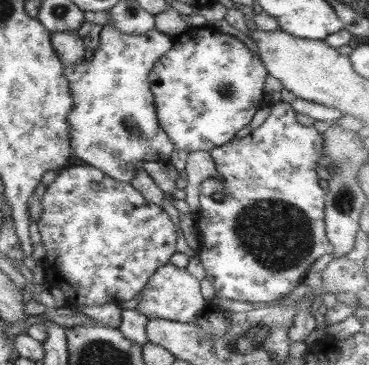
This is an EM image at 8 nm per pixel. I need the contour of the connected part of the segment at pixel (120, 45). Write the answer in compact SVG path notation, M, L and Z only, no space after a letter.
M104 24L99 32L99 45L92 51L91 59L81 59L71 65L71 67L63 67L63 78L67 80L69 84L69 96L73 100L73 109L67 114L67 124L69 124L69 142L72 152L82 161L83 164L90 165L99 171L102 171L105 175L108 175L111 179L117 181L122 181L123 183L129 184L134 176L134 167L136 163L143 164L143 162L150 161L168 161L169 155L171 155L171 150L173 149L173 143L167 138L167 135L161 131L161 127L157 121L156 110L153 103L153 95L149 91L149 83L147 76L149 72L153 70L153 64L155 61L159 60L161 56L165 55L166 51L173 45L174 40L168 35L157 31L154 27L145 31L145 33L126 34L121 30L118 30L115 26L111 24Z

